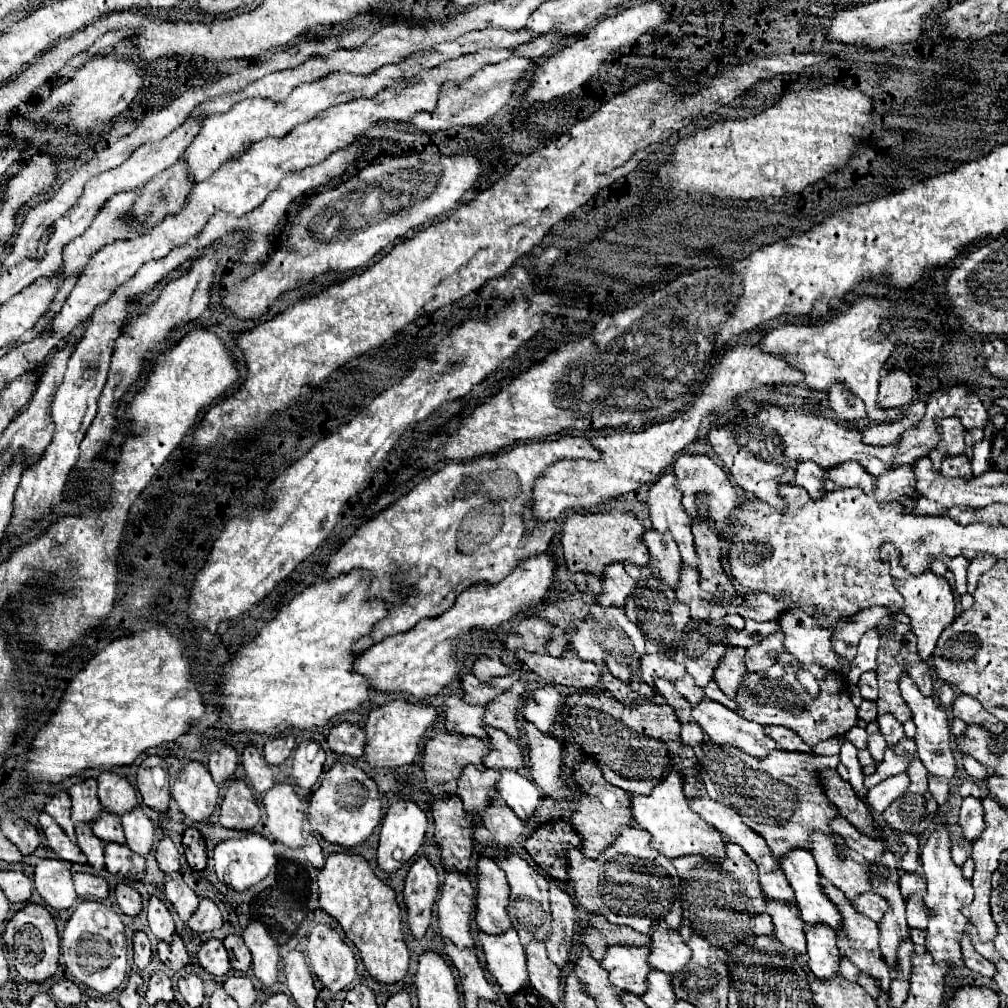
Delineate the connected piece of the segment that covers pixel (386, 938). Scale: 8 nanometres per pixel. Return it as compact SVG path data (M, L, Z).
M334 852L326 858L326 864L318 874L318 886L322 910L342 924L348 938L360 950L366 970L386 984L402 980L408 970L408 946L404 942L400 918L402 912L396 902L396 892L374 874L370 862L360 854Z

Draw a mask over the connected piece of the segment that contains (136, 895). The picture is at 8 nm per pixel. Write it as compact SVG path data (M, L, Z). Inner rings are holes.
M122 882L122 884L116 886L114 894L116 894L116 902L118 902L118 906L120 906L120 910L124 914L128 914L128 916L140 914L140 910L142 910L142 896L140 896L140 892L136 892L132 886Z

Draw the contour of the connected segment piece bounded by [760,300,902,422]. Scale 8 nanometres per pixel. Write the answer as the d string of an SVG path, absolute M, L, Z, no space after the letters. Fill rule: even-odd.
M856 300L846 312L820 326L780 326L766 334L760 348L766 354L784 358L790 366L804 372L804 382L816 392L828 392L834 384L842 384L844 390L860 396L866 402L868 420L886 422L902 416L894 408L878 408L876 394L880 382L880 371L898 343L893 332L879 332L882 318L892 316L888 302L880 300Z

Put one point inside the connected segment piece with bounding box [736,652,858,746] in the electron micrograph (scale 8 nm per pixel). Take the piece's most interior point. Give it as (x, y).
(775, 697)

